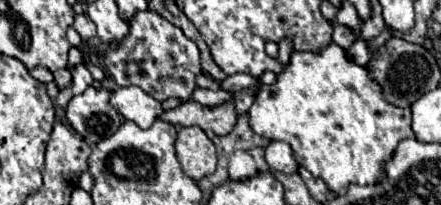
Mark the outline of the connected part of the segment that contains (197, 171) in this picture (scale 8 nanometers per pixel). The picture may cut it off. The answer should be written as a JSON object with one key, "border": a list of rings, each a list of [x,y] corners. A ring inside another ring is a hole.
{"border":[[[179,126],[177,130],[179,136],[175,148],[183,172],[193,180],[201,180],[203,176],[213,174],[217,164],[217,152],[215,144],[207,138],[207,134],[197,126]]]}

